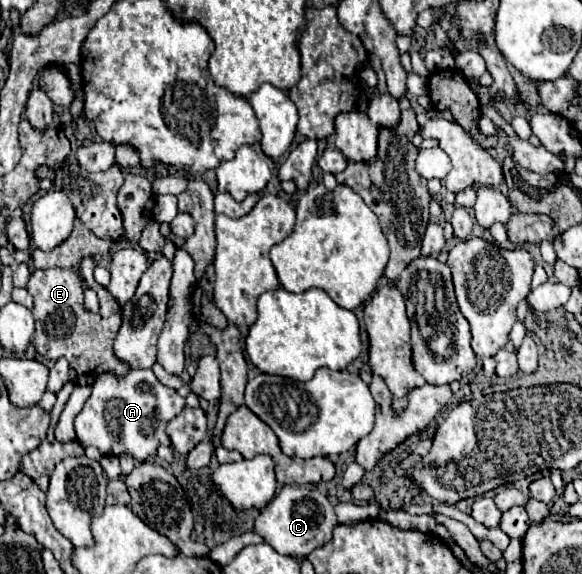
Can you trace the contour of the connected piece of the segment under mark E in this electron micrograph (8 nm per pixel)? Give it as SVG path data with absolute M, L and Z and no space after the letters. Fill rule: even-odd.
M84 258L80 274L76 274L74 270L64 270L64 268L34 270L26 286L26 290L34 298L32 314L38 322L34 340L32 340L34 348L48 360L66 358L70 362L74 384L92 384L96 374L102 374L102 372L114 372L118 376L124 376L130 372L128 364L120 362L112 348L114 336L122 324L122 308L106 288L96 284L92 276L96 266L98 264L94 262L94 258ZM80 278L84 278L88 286L98 294L100 298L98 314L90 314L84 310Z

